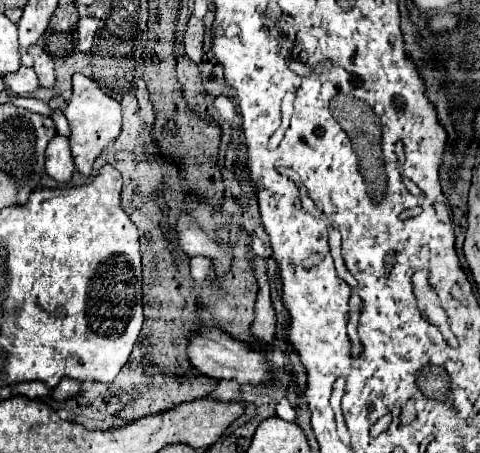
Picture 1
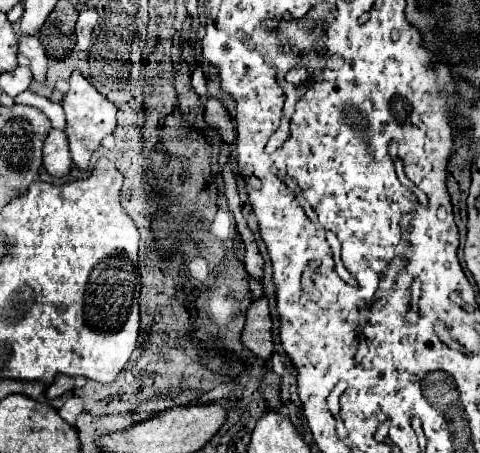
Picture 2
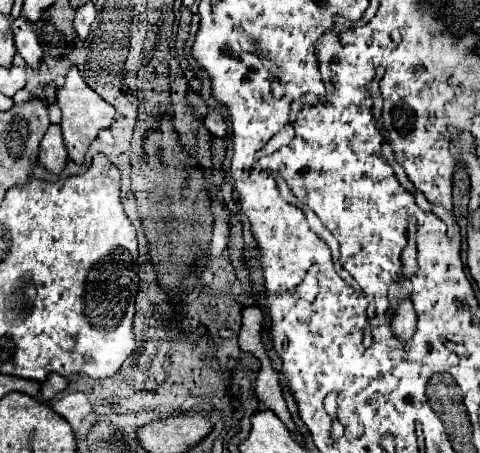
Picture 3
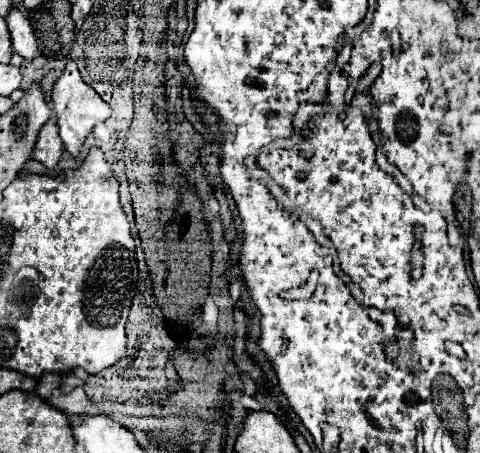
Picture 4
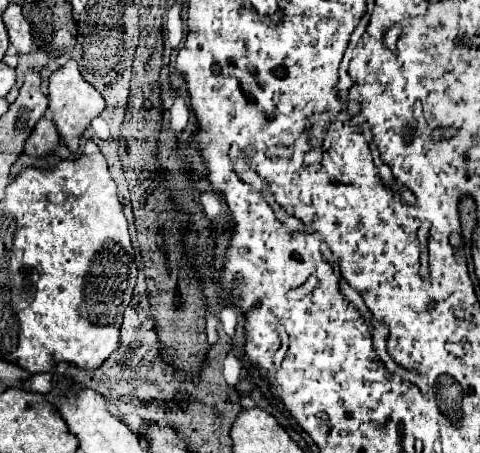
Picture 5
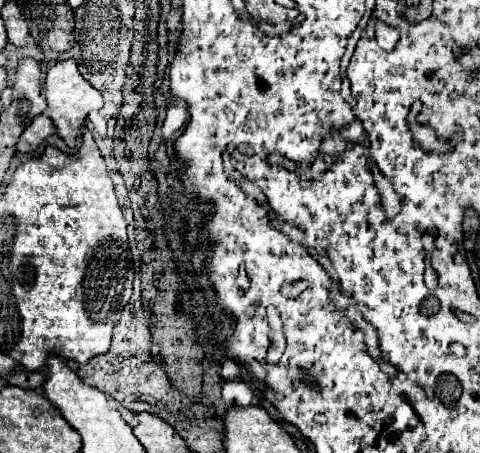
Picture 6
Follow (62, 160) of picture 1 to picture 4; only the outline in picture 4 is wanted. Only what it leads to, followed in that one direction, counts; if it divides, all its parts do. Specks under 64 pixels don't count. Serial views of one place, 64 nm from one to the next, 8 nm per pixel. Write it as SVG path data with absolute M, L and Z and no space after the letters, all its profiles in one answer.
M48 120L38 136L36 142L36 150L34 150L34 160L42 162L46 168L56 168L56 164L60 162L64 144L58 136L58 128L56 128L56 120Z

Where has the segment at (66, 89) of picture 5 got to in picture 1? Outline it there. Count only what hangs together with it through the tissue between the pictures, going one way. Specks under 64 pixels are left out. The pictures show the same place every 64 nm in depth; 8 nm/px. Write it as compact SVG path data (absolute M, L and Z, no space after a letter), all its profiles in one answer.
M74 74L74 78L72 78L72 100L68 102L68 108L64 114L66 114L66 118L70 122L70 130L72 130L70 148L72 148L76 170L84 176L92 176L94 160L122 132L120 104L114 98L110 98L106 92L102 92L100 86L92 78L88 78L84 74Z

